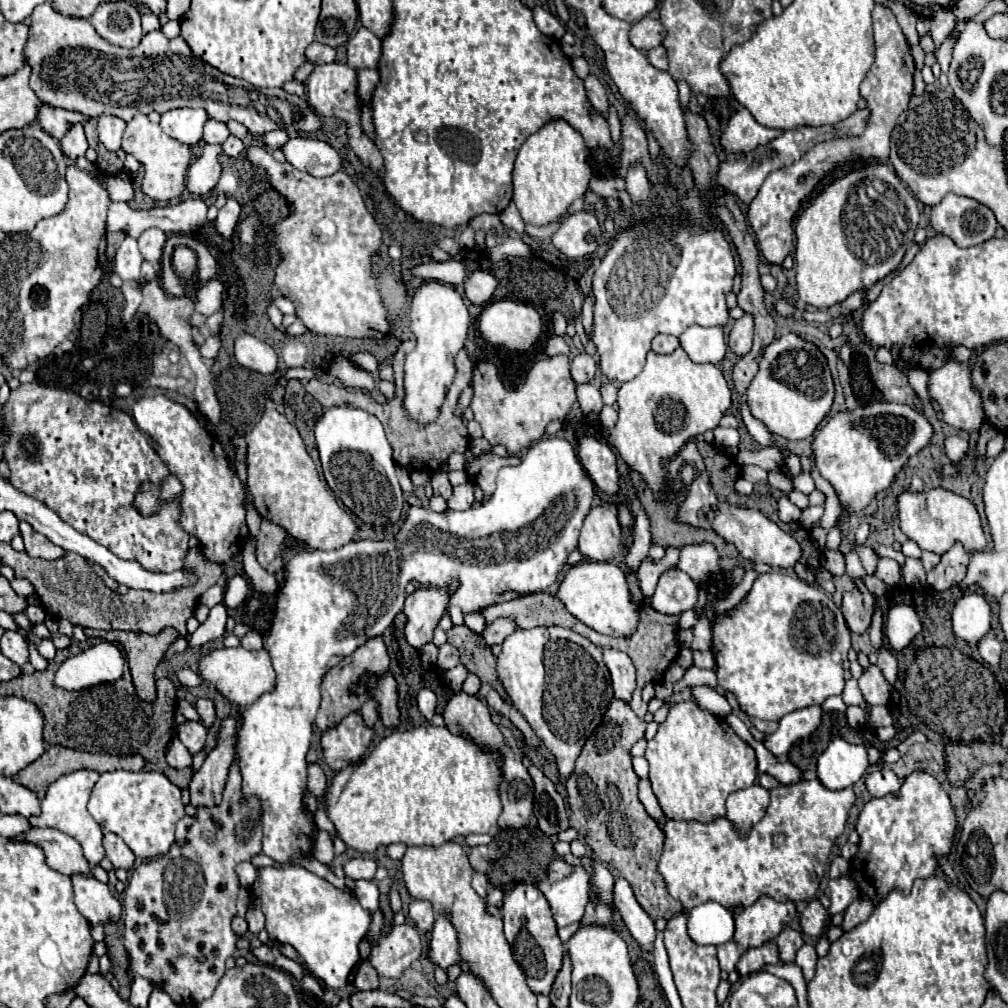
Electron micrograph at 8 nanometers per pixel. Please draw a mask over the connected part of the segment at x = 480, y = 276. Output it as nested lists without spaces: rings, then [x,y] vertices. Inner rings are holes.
[[[476,270],[472,272],[468,280],[465,281],[465,296],[472,304],[484,304],[492,298],[494,290],[498,288],[498,280],[490,272]]]

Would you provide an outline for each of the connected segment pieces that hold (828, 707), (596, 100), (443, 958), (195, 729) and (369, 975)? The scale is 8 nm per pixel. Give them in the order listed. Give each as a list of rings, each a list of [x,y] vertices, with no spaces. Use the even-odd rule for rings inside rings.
[[[832,696],[832,698],[828,698],[828,700],[822,704],[822,710],[828,712],[828,714],[832,714],[832,712],[844,714],[844,712],[846,712],[846,704],[844,704],[842,696]]]
[[[588,76],[588,78],[584,80],[584,84],[586,84],[588,100],[590,100],[590,104],[594,106],[594,110],[596,110],[600,116],[608,118],[608,108],[610,108],[610,102],[608,102],[608,98],[606,98],[606,92],[604,92],[602,84],[600,84],[594,76]]]
[[[440,912],[436,916],[436,924],[432,930],[432,950],[430,950],[430,960],[434,964],[438,964],[440,968],[448,968],[454,962],[460,960],[458,954],[458,936],[456,936],[456,928],[452,928],[452,922],[448,920],[446,912]]]
[[[184,722],[176,728],[176,736],[190,754],[198,754],[206,744],[206,728],[200,722]]]
[[[370,958],[368,960],[364,960],[362,964],[360,964],[360,970],[358,970],[358,974],[356,974],[356,980],[354,980],[354,986],[358,988],[358,990],[376,990],[378,988],[378,972],[376,972],[376,968],[372,968],[372,964],[370,964]]]

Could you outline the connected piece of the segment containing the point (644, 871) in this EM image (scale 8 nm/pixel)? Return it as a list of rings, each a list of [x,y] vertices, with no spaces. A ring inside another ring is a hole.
[[[612,698],[600,726],[576,758],[576,768],[566,780],[566,792],[572,810],[572,828],[584,836],[586,844],[602,862],[608,862],[614,872],[630,882],[638,904],[656,922],[658,918],[670,920],[680,914],[682,904],[668,894],[656,870],[664,848],[664,832],[638,800],[638,776],[632,768],[630,748],[644,736],[644,730],[646,722],[632,712],[630,704]]]

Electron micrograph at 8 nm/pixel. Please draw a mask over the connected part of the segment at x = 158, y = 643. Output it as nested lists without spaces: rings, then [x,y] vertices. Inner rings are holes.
[[[86,628],[84,632],[86,636],[98,636],[108,642],[120,642],[122,648],[126,650],[132,682],[138,696],[146,702],[152,702],[156,698],[154,670],[162,660],[164,652],[168,650],[168,646],[178,638],[178,632],[174,628],[164,628],[154,636],[144,632],[124,632],[124,630],[104,632],[104,630],[92,630],[92,628]]]

